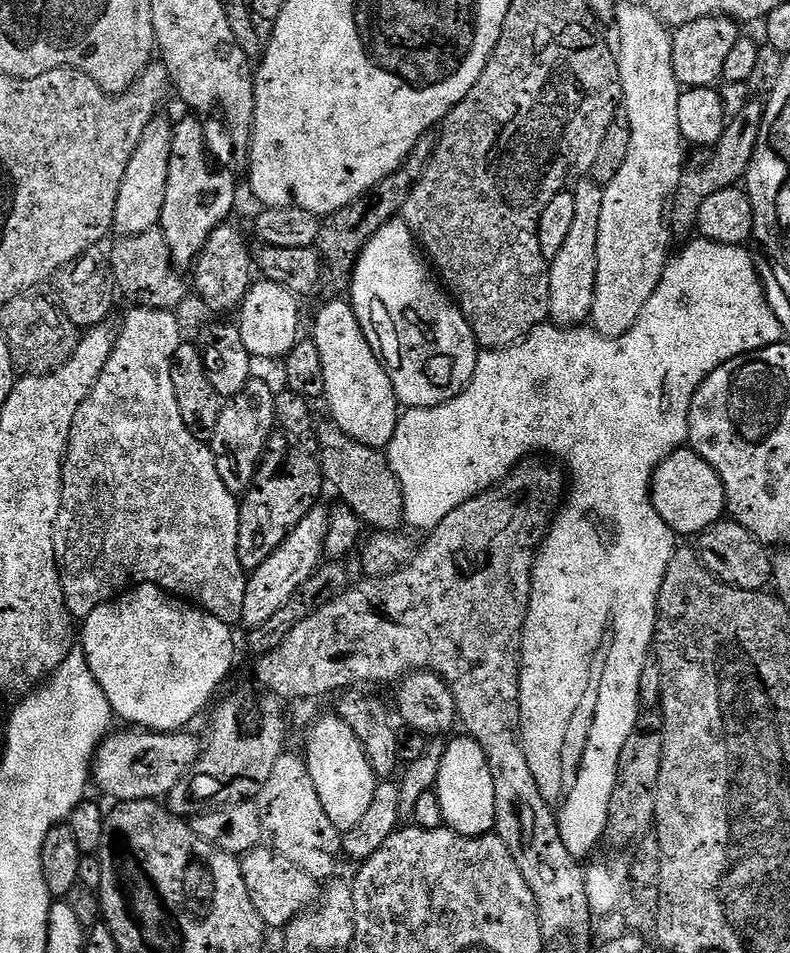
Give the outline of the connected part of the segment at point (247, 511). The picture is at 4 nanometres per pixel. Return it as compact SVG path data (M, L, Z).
M273 435L269 440L268 450L260 462L260 470L256 473L254 483L247 489L248 497L243 497L240 505L240 561L246 570L262 566L282 546L283 540L306 518L311 508L318 504L320 491L326 488L321 461L315 455L312 457L306 449L299 448L291 435L281 435Z

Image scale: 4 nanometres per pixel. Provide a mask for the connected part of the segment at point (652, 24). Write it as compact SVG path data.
M643 6L643 8L628 8L619 13L615 18L615 35L620 35L620 46L618 44L618 57L621 74L621 86L623 88L622 108L628 111L628 128L632 131L632 137L628 140L628 153L624 156L624 161L620 164L620 169L612 176L612 181L606 184L604 188L604 197L602 198L602 218L598 224L598 262L596 263L596 293L594 294L594 306L590 317L591 323L597 332L602 332L606 336L620 336L628 331L642 314L642 306L650 302L650 294L658 286L658 282L664 273L664 267L670 259L668 252L668 207L672 204L672 199L676 196L676 191L680 188L680 175L684 172L684 148L686 141L683 134L680 133L680 94L682 85L679 76L674 70L674 58L672 57L673 33L669 25L661 20L652 8Z

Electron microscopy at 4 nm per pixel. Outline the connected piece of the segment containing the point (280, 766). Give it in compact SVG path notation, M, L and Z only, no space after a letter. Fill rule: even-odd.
M285 754L274 762L274 774L262 793L264 831L271 847L300 864L316 866L321 863L320 852L326 850L326 862L332 862L342 852L342 832L326 814L312 780L305 757ZM272 839L272 840L271 840Z

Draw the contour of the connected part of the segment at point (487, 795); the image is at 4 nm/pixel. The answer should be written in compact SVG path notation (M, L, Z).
M459 734L444 745L441 768L434 776L434 789L441 803L443 823L464 836L486 836L496 827L496 783L488 755L474 737Z

